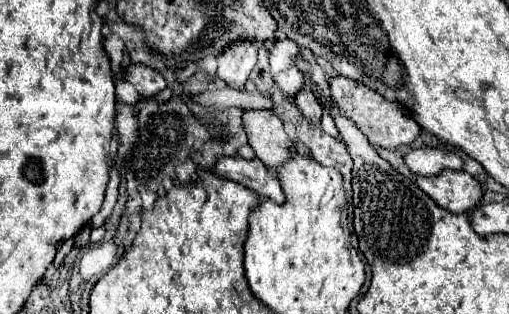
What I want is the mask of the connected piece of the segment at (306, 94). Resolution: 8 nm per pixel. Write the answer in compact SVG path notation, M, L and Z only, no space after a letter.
M303 87L303 89L299 91L299 95L293 97L293 103L297 105L297 109L299 109L311 123L317 125L317 123L321 121L321 113L323 113L323 109L321 109L319 101L315 99L315 95L311 93L309 87Z

